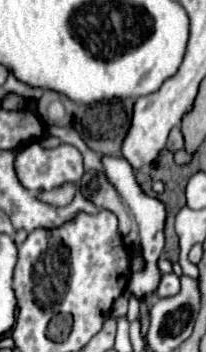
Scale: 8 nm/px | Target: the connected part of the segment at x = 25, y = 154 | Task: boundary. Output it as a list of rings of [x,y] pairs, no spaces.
[[[32,142],[18,152],[16,174],[28,190],[52,190],[54,186],[82,178],[82,154],[70,144],[44,150],[38,142]]]

